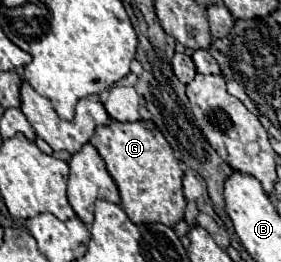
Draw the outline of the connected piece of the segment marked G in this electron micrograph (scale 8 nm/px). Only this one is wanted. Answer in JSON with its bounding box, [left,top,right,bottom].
[91,119,185,227]

